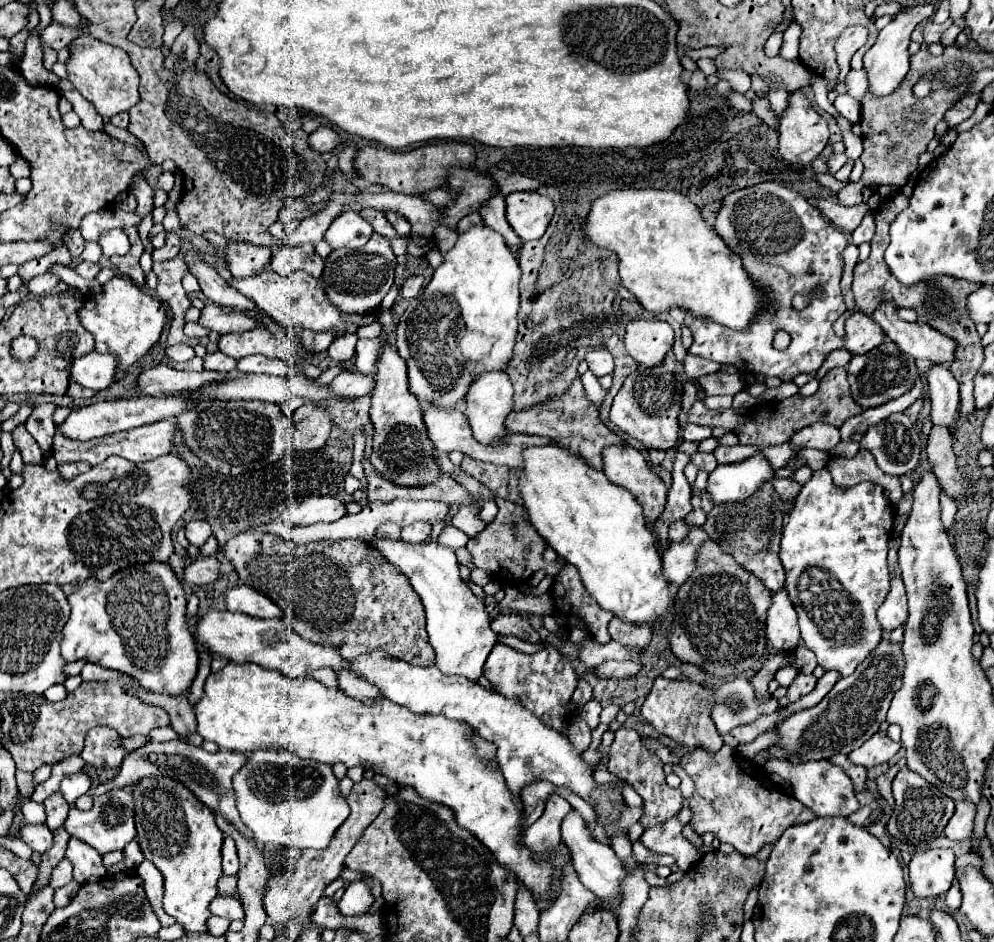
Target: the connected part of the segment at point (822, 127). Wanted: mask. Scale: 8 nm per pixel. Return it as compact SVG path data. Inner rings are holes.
M802 90L790 92L788 108L784 110L778 126L780 134L780 154L790 164L810 164L828 144L828 122L812 108L810 100Z

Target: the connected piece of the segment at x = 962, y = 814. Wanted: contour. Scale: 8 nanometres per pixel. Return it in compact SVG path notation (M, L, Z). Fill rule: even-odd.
M956 802L956 812L950 818L948 826L944 828L944 836L950 840L968 840L972 834L972 822L974 822L976 808L972 802Z

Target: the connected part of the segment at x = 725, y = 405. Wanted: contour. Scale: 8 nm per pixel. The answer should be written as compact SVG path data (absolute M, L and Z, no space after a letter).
M711 396L703 399L704 404L711 410L728 409L732 407L732 396Z

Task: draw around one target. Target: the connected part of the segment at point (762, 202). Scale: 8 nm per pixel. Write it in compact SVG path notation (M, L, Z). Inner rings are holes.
M762 182L726 194L714 230L730 250L742 258L744 270L754 284L772 294L768 304L776 304L778 310L770 312L770 308L762 308L748 330L728 330L718 322L696 318L686 312L684 322L694 338L688 352L718 364L734 364L742 372L776 376L784 382L802 372L816 372L832 350L844 346L844 340L836 338L832 324L846 312L840 292L840 276L844 266L842 250L850 238L826 222L820 210L808 204L802 194L784 190L776 182ZM816 288L822 288L822 296L816 296ZM794 294L810 298L804 310L792 308L790 302ZM770 314L774 314L774 318L768 318ZM776 330L784 330L792 338L784 352L772 346Z

